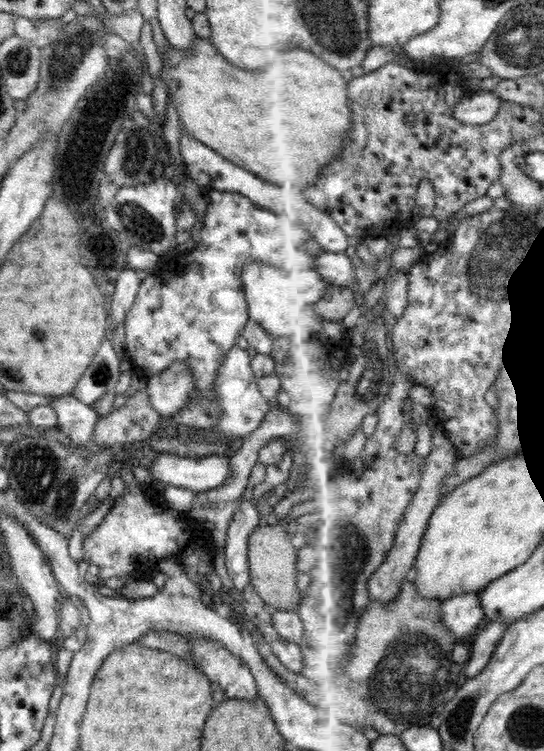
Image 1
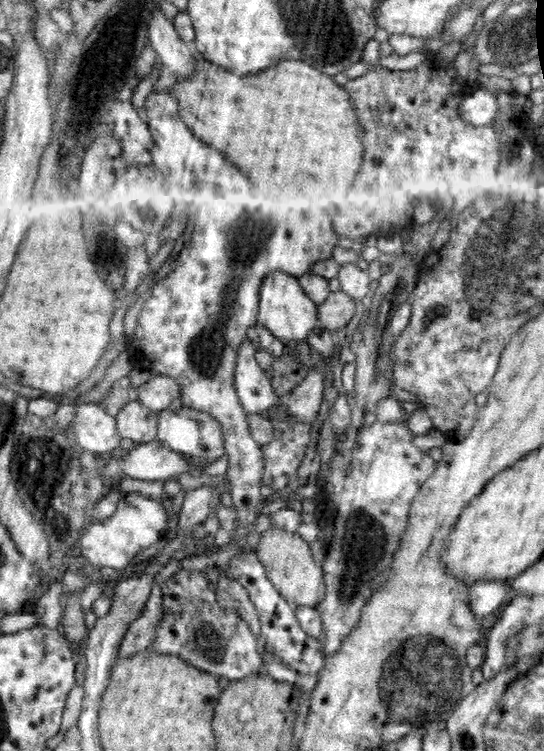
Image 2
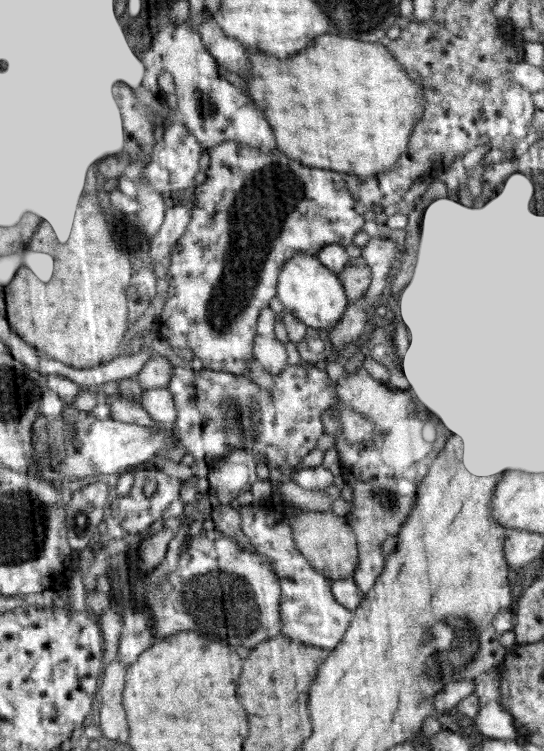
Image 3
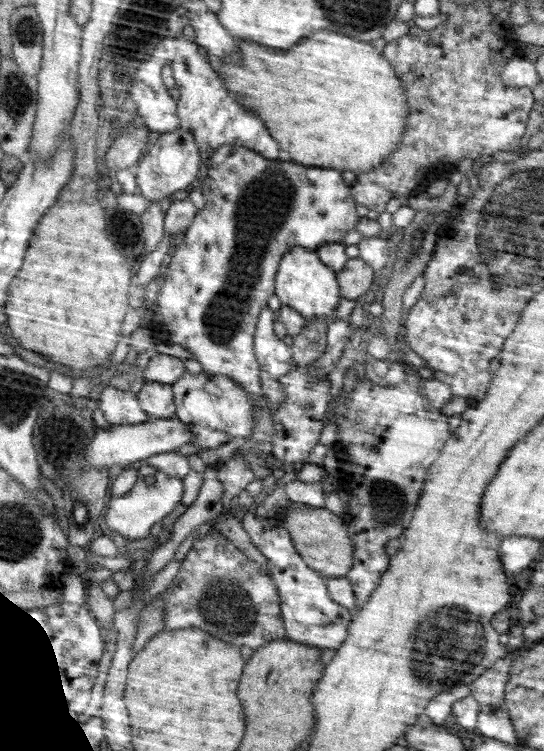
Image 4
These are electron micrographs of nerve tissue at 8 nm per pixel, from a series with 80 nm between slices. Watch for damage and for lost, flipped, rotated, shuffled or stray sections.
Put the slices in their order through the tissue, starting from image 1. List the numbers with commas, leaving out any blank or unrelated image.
1, 2, 4, 3

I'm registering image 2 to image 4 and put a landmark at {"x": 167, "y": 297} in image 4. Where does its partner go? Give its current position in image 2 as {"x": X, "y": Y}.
{"x": 150, "y": 325}

